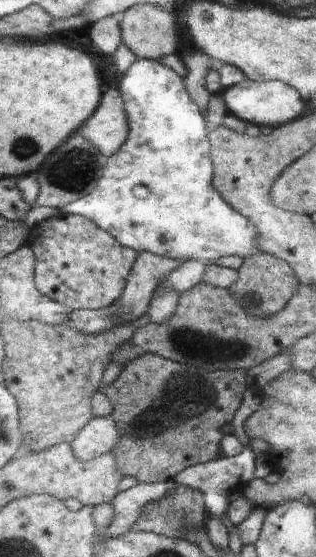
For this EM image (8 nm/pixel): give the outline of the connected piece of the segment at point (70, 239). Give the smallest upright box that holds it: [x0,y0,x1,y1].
[27,214,138,310]

